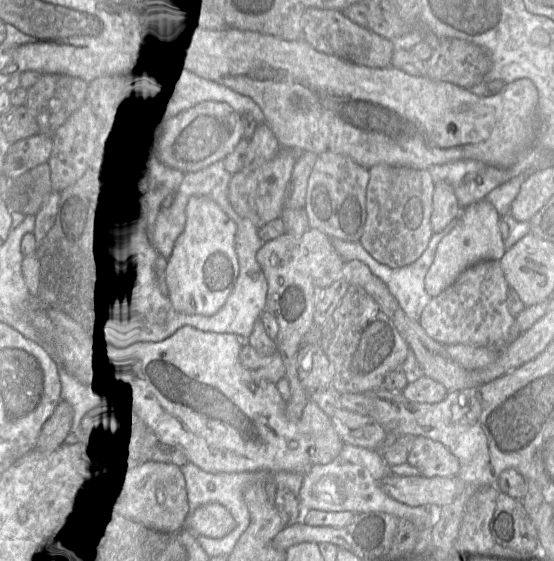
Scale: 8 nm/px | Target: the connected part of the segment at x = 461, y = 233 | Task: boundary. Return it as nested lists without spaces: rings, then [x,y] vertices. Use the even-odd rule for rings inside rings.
[[[481,200],[462,208],[457,224],[439,242],[434,261],[425,276],[426,292],[433,298],[455,283],[469,266],[483,260],[500,260],[507,251],[500,230],[501,216],[487,200]]]

